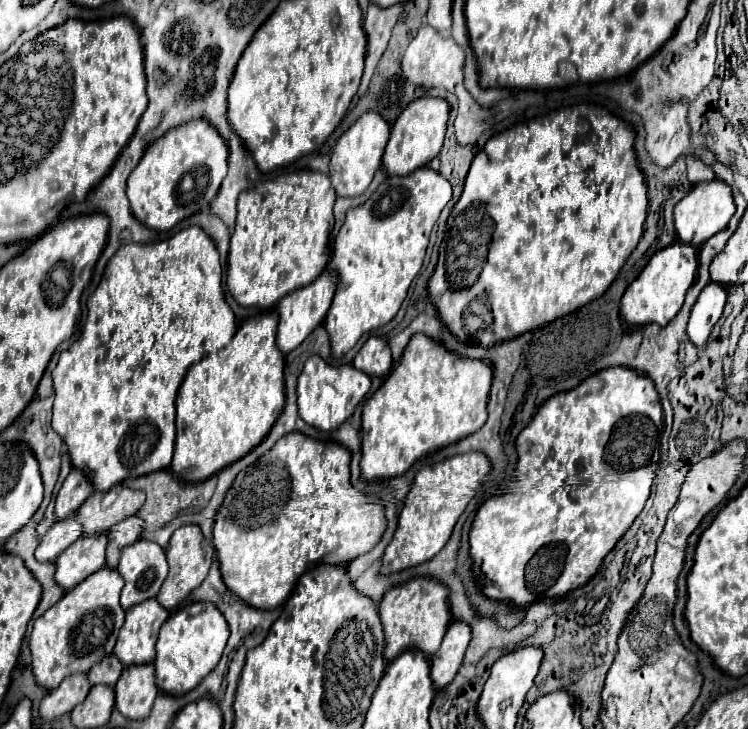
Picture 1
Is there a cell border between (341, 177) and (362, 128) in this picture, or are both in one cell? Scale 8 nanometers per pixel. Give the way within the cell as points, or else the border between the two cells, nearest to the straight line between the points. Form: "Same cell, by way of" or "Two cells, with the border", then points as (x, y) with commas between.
Same cell, by way of (362, 149)

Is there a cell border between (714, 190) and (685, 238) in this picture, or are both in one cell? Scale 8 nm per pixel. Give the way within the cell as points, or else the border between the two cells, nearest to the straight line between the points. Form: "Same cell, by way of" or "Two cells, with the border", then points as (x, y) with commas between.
Same cell, by way of (700, 213)

